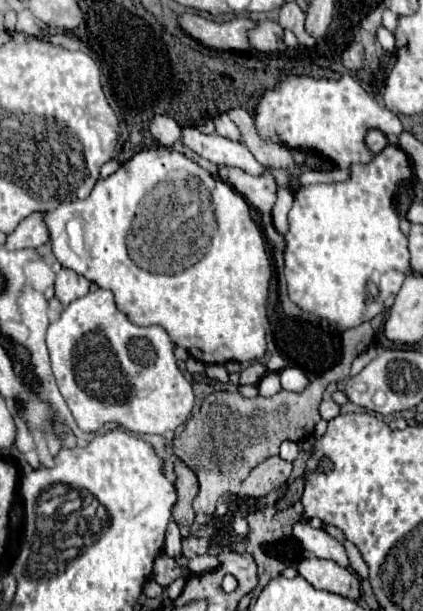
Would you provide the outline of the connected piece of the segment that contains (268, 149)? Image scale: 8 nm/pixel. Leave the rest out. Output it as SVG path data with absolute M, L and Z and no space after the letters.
M236 107L234 113L228 113L230 119L236 123L236 127L242 133L242 143L250 149L250 153L266 167L270 169L288 169L294 171L298 165L294 163L294 157L290 153L290 149L286 145L280 143L266 143L264 139L260 139L260 135L256 133L256 127L252 123L250 113L246 113L244 109Z

